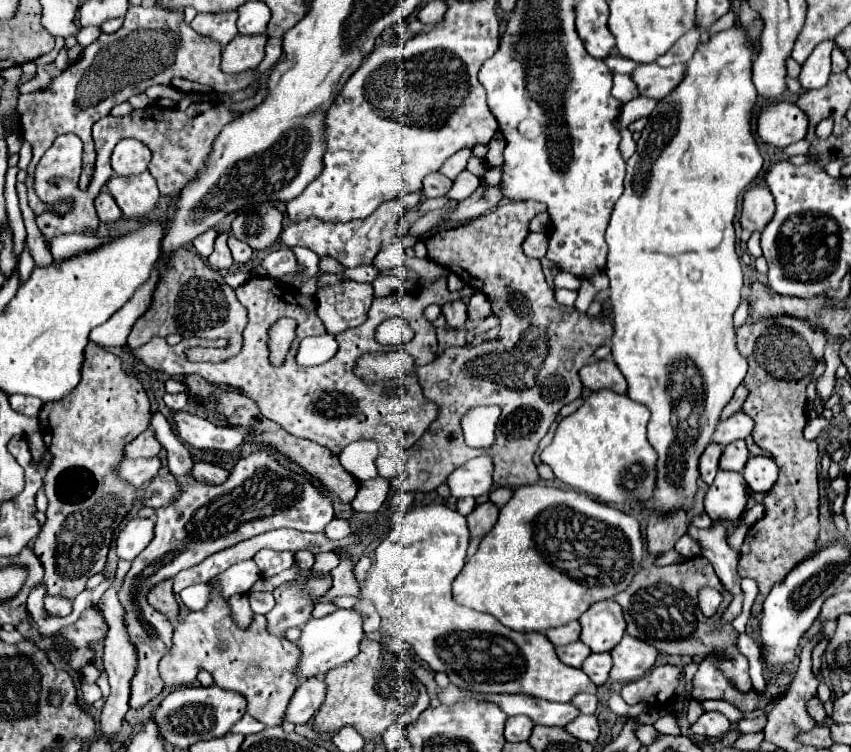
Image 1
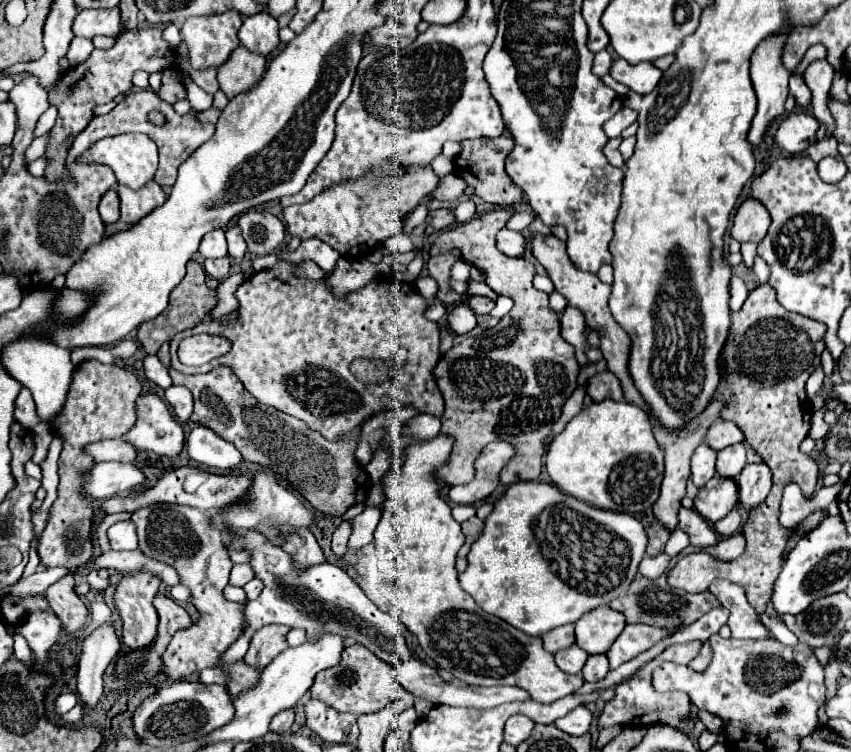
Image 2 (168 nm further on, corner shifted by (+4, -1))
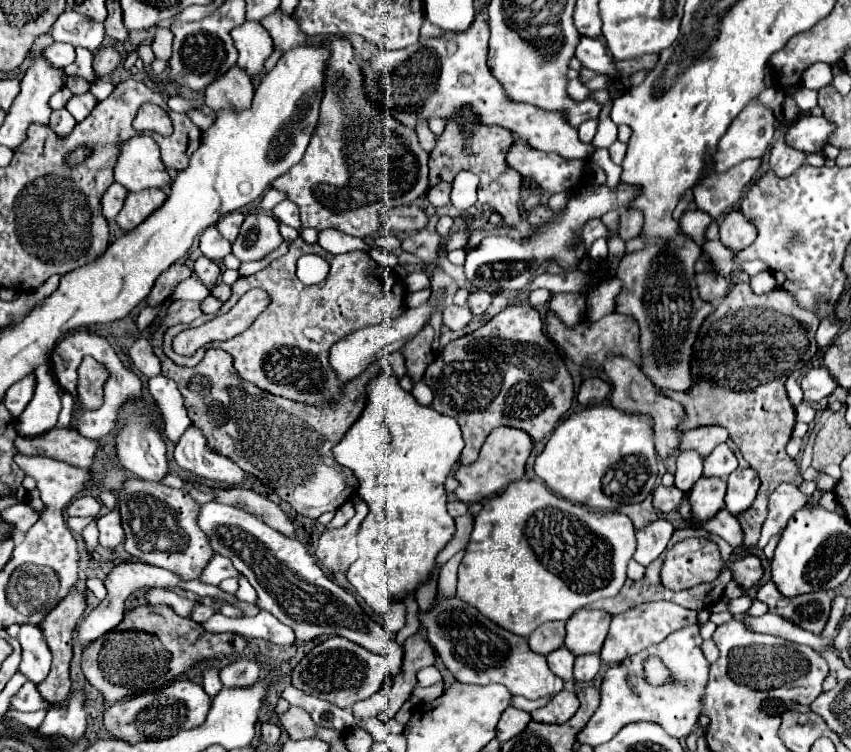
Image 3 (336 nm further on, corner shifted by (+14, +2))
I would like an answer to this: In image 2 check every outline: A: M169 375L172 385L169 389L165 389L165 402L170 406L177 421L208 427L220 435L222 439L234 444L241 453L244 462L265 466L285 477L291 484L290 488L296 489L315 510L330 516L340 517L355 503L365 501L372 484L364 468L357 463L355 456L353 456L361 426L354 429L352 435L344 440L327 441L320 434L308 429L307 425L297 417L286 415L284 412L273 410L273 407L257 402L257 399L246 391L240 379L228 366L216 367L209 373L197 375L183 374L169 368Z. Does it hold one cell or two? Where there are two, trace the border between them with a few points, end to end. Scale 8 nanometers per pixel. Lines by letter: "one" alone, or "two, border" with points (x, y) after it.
A: two, border (172, 384), (185, 386), (192, 395), (192, 410), (188, 418), (189, 422)

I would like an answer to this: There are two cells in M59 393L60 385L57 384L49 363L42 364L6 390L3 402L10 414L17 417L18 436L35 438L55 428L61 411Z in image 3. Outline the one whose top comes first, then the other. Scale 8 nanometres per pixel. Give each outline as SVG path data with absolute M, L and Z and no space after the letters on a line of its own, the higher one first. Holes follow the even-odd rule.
M49 363L42 364L33 373L36 378L34 395L22 414L17 416L18 436L24 438L35 438L53 430L61 411L61 389Z
M29 373L6 390L3 402L12 416L17 417L22 414L22 411L28 406L32 395L34 395L35 388L36 378L34 373Z

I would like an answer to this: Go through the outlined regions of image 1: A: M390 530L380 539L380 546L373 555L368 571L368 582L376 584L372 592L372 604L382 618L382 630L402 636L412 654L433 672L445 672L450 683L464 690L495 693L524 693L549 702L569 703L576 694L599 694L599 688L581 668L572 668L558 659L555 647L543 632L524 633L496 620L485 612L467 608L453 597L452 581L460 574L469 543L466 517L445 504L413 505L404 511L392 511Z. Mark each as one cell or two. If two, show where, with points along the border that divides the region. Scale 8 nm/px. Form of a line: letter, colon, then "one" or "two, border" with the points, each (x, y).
A: one

